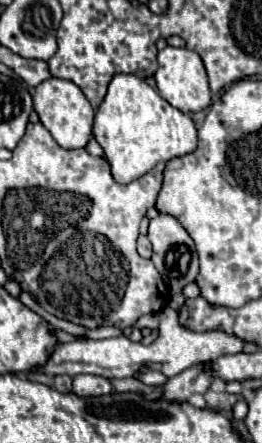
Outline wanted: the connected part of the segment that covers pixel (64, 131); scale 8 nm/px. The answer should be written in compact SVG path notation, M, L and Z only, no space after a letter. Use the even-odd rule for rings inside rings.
M57 77L45 79L43 83L39 83L35 87L33 107L35 107L41 123L49 129L49 133L61 147L65 147L65 149L85 147L87 141L93 137L91 131L93 131L95 111L91 107L91 103L87 101L87 97L83 95L83 91L73 81L65 81L65 79L57 79Z

